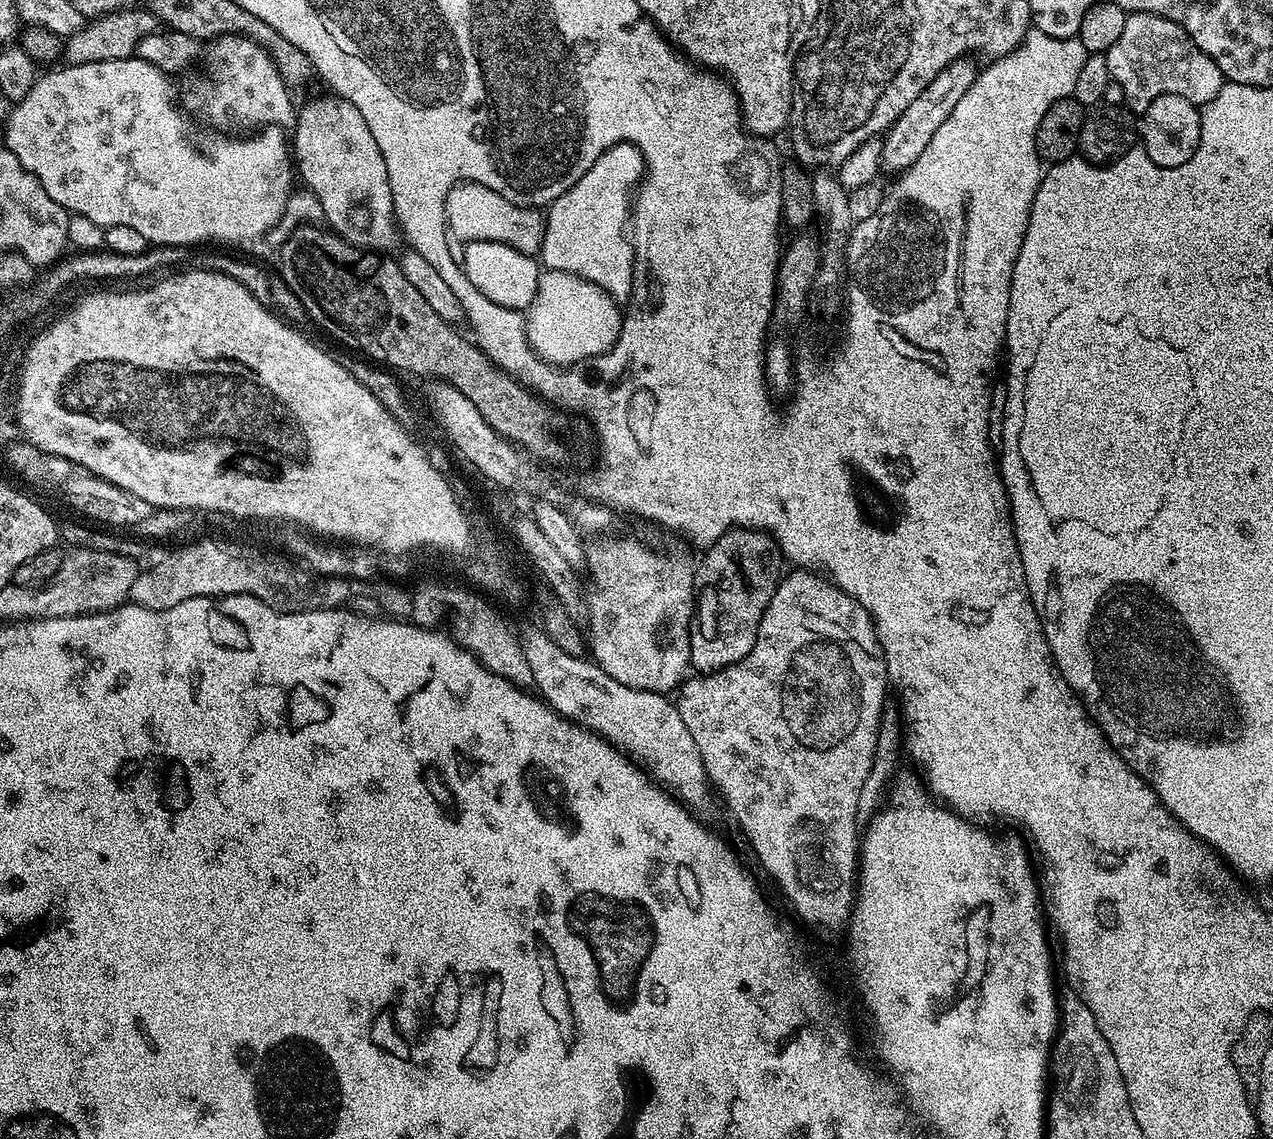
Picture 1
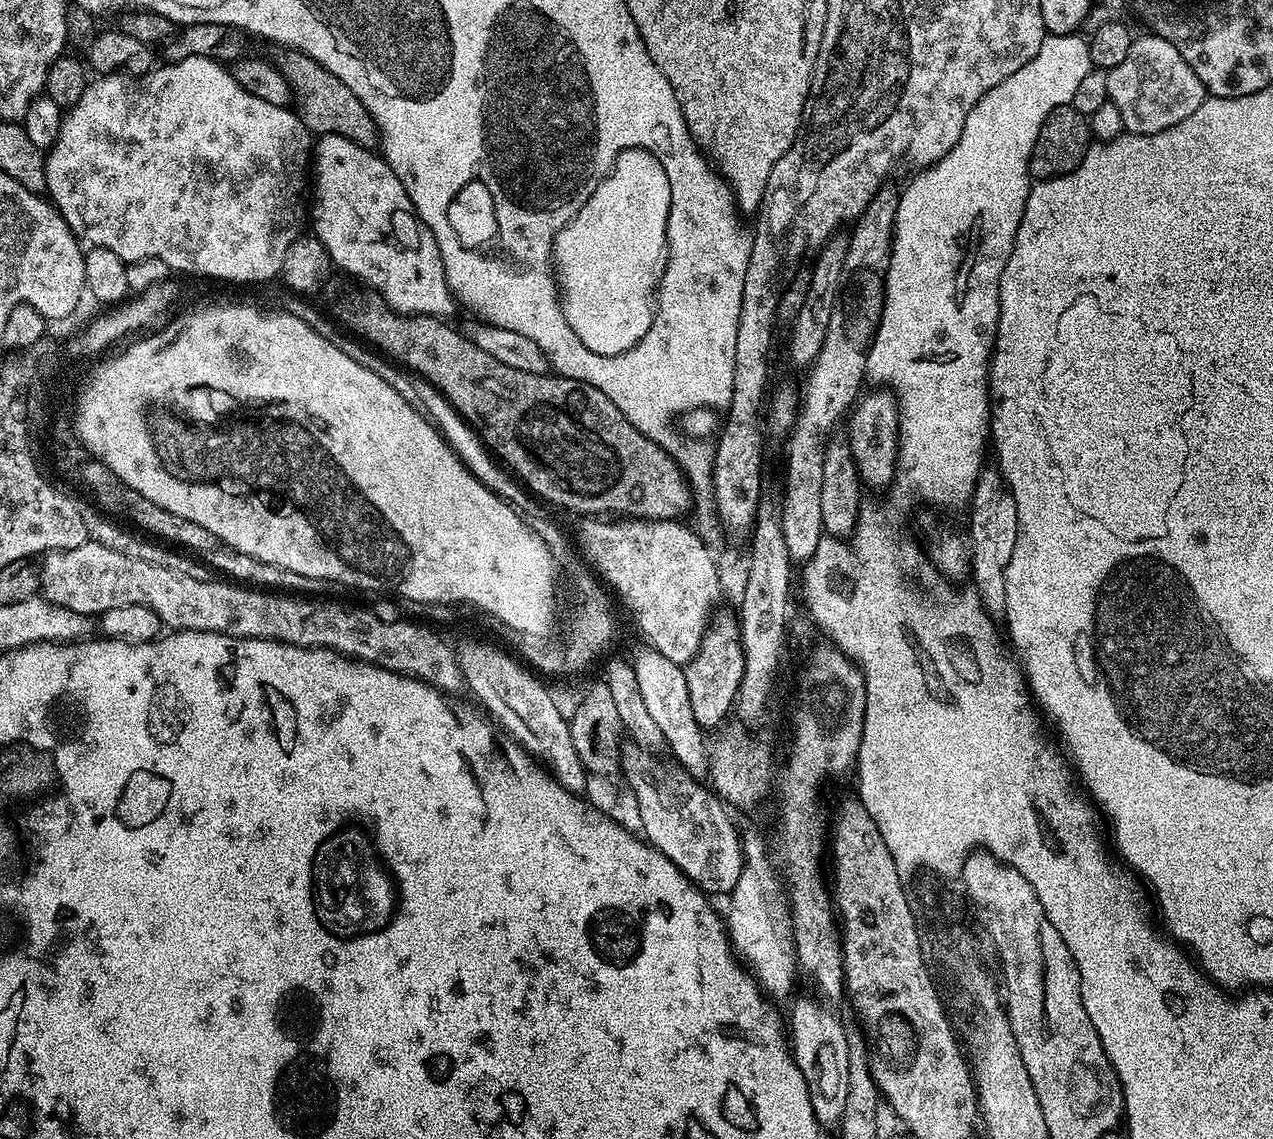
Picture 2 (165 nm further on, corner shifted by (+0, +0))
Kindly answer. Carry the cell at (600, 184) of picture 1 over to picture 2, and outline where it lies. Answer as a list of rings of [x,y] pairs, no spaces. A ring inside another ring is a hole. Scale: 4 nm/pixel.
[[[627,148],[627,150],[620,152],[609,175],[596,186],[594,194],[588,196],[579,214],[556,235],[552,247],[552,262],[554,265],[554,275],[557,279],[557,287],[561,294],[563,316],[566,318],[567,325],[578,336],[578,340],[588,350],[593,351],[594,354],[602,354],[604,357],[613,358],[628,349],[632,349],[638,341],[645,339],[651,333],[655,308],[649,308],[648,298],[652,298],[650,297],[650,292],[658,291],[661,276],[665,272],[665,266],[668,264],[669,210],[670,182],[665,167],[658,161],[656,155],[650,154],[644,148]]]

